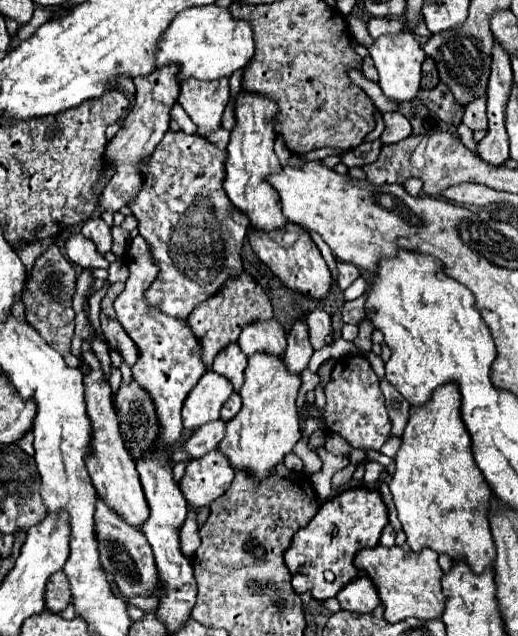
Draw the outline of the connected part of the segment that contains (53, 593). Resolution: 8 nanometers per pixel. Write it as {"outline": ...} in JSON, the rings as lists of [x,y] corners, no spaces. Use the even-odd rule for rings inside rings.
{"outline":[[[63,571],[55,573],[49,577],[47,587],[45,587],[45,605],[49,611],[59,613],[63,609],[67,609],[67,605],[71,603],[71,589],[69,589],[69,581],[65,577]]]}

